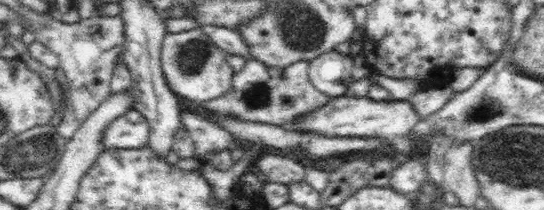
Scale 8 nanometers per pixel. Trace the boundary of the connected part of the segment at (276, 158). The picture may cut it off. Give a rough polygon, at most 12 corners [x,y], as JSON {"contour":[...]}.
{"contour":[[278,152],[251,164],[271,182],[306,181],[304,166]]}

